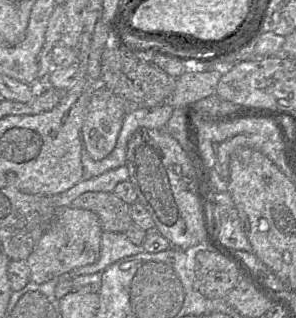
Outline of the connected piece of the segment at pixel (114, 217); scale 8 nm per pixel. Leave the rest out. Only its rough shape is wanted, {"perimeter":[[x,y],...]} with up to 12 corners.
{"perimeter":[[87,192],[70,206],[95,213],[104,232],[133,225],[130,205],[113,192]]}

